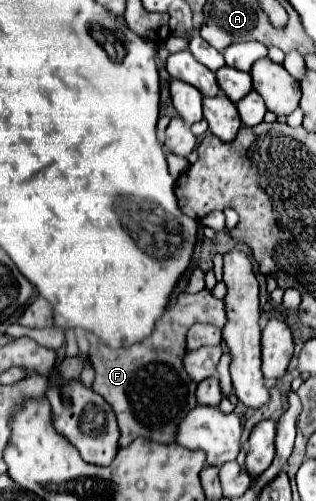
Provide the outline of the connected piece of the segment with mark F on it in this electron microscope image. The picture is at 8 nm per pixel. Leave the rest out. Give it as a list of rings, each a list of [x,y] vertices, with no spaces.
[[[201,290],[199,294],[179,294],[177,304],[157,322],[153,336],[135,344],[129,352],[113,352],[95,336],[89,336],[89,360],[95,370],[93,390],[111,404],[117,416],[121,428],[119,446],[129,446],[135,438],[173,444],[179,422],[197,406],[197,382],[193,382],[183,368],[183,356],[187,352],[185,336],[193,324],[213,324],[223,328],[227,324],[223,300],[217,300],[207,290]]]

